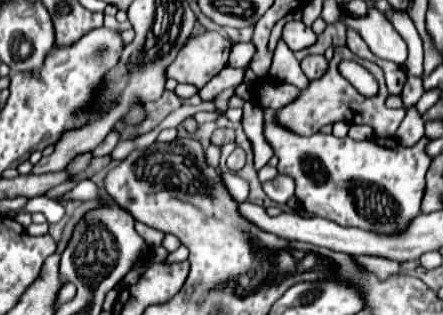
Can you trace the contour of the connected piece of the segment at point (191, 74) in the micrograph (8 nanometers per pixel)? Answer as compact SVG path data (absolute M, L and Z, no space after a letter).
M205 31L201 35L189 37L175 61L167 67L165 77L175 79L177 83L195 85L199 91L227 65L229 51L229 39L219 33Z

